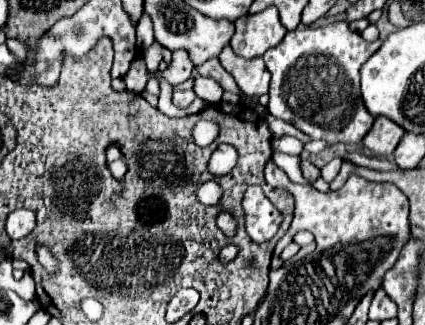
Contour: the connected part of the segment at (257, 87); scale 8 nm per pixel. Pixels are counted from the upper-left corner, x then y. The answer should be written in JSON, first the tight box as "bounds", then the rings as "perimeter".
{"bounds":[218,44,270,96],"perimeter":[[[230,44],[226,48],[222,48],[218,60],[222,62],[222,66],[226,68],[228,74],[232,74],[232,78],[236,80],[238,88],[248,94],[248,96],[262,96],[268,92],[268,84],[270,84],[270,72],[264,66],[262,58],[256,60],[244,60],[240,56],[236,56],[230,48]]]}

